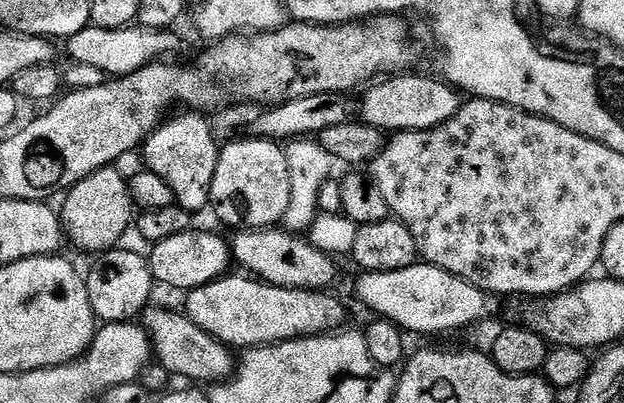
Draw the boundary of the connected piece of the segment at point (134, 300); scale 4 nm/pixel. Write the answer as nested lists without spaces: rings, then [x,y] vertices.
[[[108,249],[90,256],[91,264],[87,268],[82,268],[81,282],[83,284],[83,294],[87,300],[87,306],[95,315],[107,325],[122,324],[122,319],[127,319],[143,302],[147,299],[147,294],[153,288],[151,270],[148,262],[135,251],[119,251],[120,249]]]

